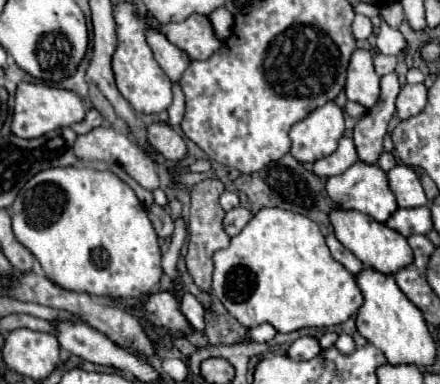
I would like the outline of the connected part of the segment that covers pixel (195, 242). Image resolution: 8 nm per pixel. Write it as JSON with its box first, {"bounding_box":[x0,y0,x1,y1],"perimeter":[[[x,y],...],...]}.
{"bounding_box":[187,179,229,291],"perimeter":[[[205,179],[193,187],[191,199],[191,219],[189,219],[189,251],[187,251],[187,269],[201,289],[211,291],[211,273],[213,273],[213,253],[229,245],[229,235],[223,231],[225,211],[219,205],[219,195],[225,191],[219,179]]]}

